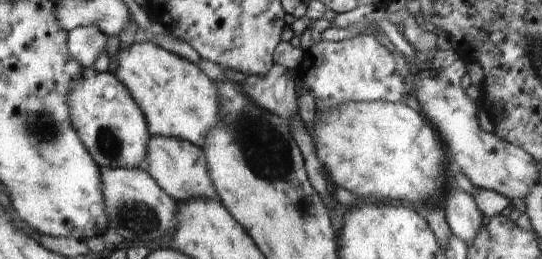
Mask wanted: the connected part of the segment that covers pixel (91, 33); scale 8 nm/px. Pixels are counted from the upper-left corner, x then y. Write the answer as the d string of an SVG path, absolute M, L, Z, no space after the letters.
M79 26L69 31L70 54L82 65L91 68L98 55L106 49L107 39L97 26Z

